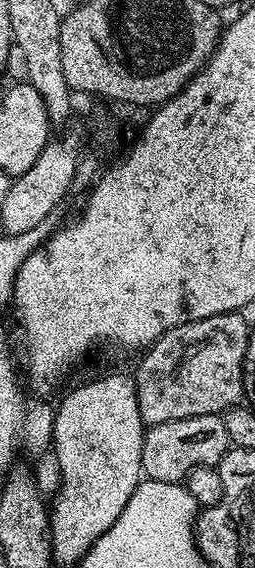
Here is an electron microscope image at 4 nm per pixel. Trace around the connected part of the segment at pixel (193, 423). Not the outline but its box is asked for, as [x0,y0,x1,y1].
[141,415,230,484]

